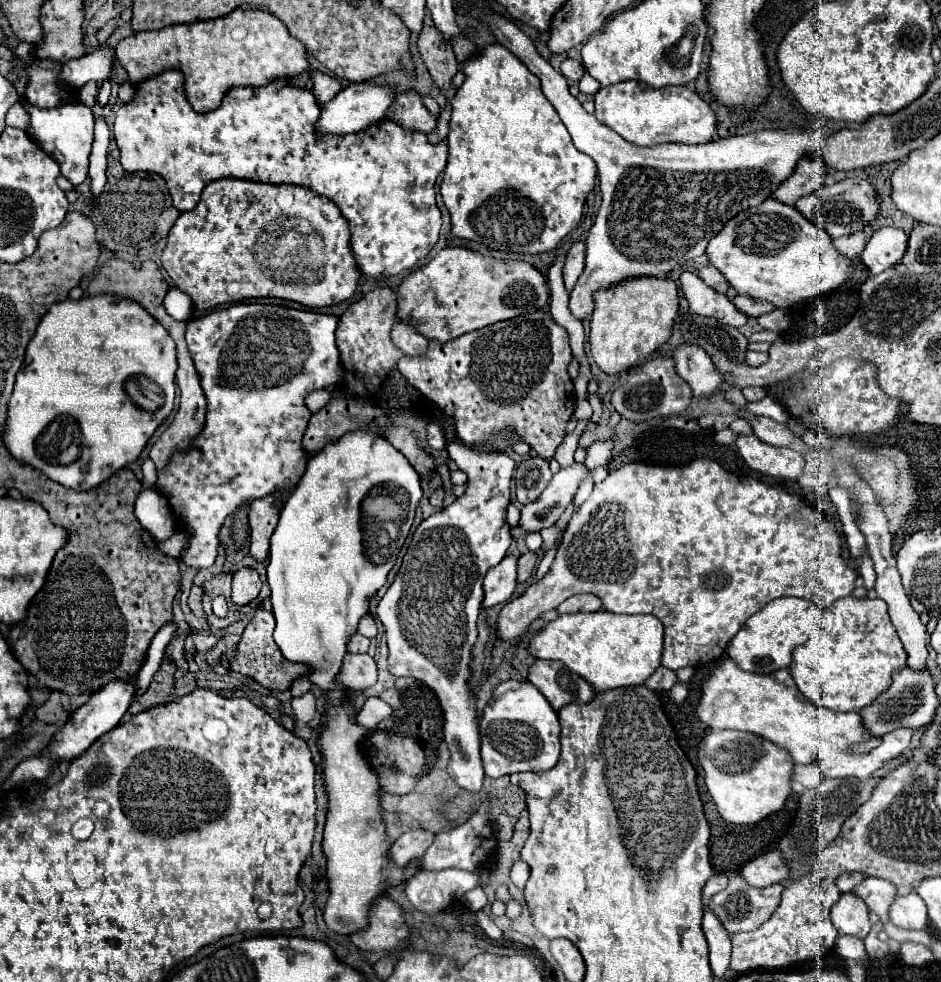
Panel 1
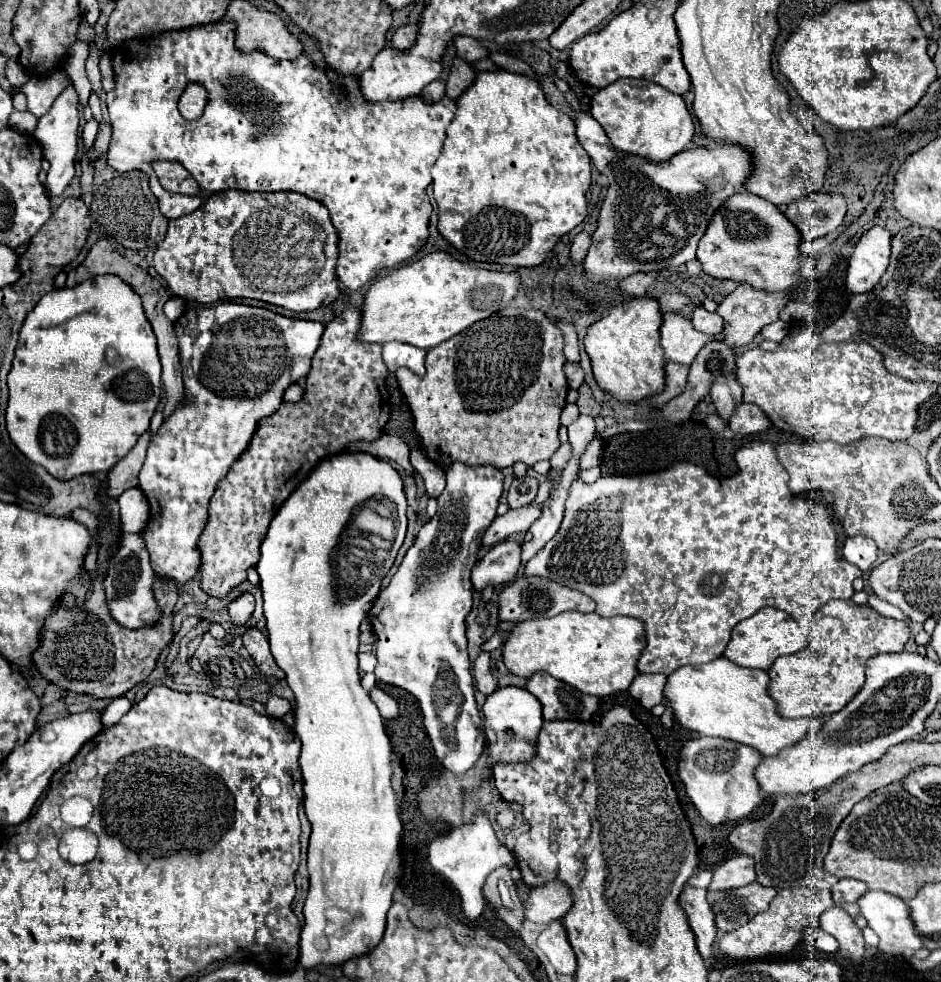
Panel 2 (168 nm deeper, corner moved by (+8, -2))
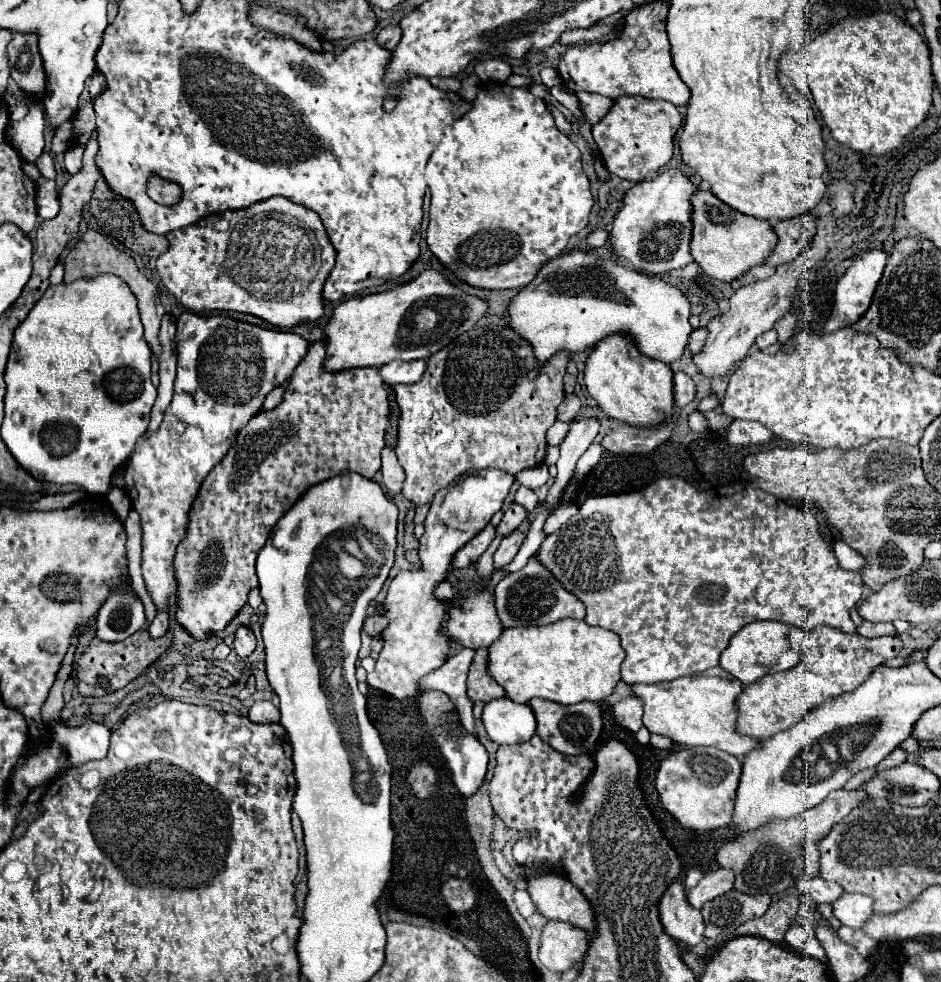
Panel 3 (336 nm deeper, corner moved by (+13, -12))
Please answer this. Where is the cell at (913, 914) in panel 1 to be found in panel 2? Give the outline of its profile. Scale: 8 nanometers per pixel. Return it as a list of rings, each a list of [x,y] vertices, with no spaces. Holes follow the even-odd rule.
[[[869,889],[863,897],[859,897],[857,905],[861,909],[861,915],[867,919],[867,925],[879,935],[879,939],[881,939],[879,949],[881,951],[885,951],[889,955],[903,955],[903,957],[909,959],[917,949],[923,947],[923,939],[915,931],[913,921],[909,917],[909,907],[899,897],[895,897],[891,893],[885,893],[885,891],[873,891],[873,889]]]

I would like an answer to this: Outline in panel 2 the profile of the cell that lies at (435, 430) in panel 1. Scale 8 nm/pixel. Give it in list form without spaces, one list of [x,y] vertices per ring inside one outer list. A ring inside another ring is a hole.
[[[383,435],[375,443],[363,443],[363,441],[359,441],[359,443],[353,443],[351,449],[369,451],[369,453],[373,453],[379,459],[395,461],[395,463],[399,463],[403,467],[403,471],[405,471],[407,477],[413,477],[413,473],[415,473],[413,465],[409,463],[409,445],[401,437],[397,437],[397,435]]]

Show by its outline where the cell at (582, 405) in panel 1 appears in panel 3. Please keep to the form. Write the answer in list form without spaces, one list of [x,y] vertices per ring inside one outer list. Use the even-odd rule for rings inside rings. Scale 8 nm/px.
[[[556,421],[556,423],[548,429],[548,433],[546,433],[548,445],[560,445],[560,441],[562,441],[564,435],[566,435],[566,431],[568,431],[568,423]]]

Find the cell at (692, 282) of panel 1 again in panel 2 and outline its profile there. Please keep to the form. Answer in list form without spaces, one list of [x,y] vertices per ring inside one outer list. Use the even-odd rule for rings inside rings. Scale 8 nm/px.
[[[697,307],[691,315],[691,321],[693,321],[693,327],[701,333],[707,333],[707,335],[719,335],[723,331],[723,319],[717,315],[717,313],[709,313],[705,311],[703,307]]]

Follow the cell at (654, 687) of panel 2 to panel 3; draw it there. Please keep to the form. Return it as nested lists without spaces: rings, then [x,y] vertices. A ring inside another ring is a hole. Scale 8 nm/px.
[[[630,695],[622,701],[618,701],[614,707],[614,719],[616,723],[620,723],[622,727],[630,729],[630,731],[638,731],[642,727],[642,713],[644,713],[644,703],[640,697]]]

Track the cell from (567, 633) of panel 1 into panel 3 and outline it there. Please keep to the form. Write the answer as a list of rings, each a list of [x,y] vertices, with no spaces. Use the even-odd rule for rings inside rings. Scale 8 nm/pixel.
[[[562,619],[542,627],[510,627],[488,647],[488,671],[504,687],[506,697],[528,703],[534,697],[562,705],[580,701],[604,701],[620,681],[620,665],[626,651],[614,631],[590,627],[584,621]]]

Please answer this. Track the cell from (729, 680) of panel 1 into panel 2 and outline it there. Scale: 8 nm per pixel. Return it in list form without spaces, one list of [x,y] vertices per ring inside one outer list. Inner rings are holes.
[[[719,657],[711,663],[703,663],[703,665],[695,665],[695,667],[687,665],[687,667],[677,669],[675,673],[671,673],[667,677],[663,697],[665,697],[665,705],[669,705],[673,709],[675,719],[685,729],[695,731],[699,735],[723,737],[723,739],[731,739],[731,741],[749,745],[749,747],[757,749],[761,755],[777,755],[783,747],[789,747],[789,745],[805,739],[813,729],[819,729],[819,721],[817,719],[785,719],[785,717],[781,717],[775,709],[775,701],[771,697],[767,697],[769,695],[767,687],[769,687],[767,671],[753,671],[747,667],[739,667],[733,661],[729,661],[727,657]]]

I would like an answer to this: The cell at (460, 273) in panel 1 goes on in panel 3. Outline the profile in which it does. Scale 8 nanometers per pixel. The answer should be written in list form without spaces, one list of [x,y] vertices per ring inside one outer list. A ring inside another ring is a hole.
[[[426,269],[416,279],[394,289],[354,297],[334,309],[326,325],[328,357],[326,371],[352,367],[382,367],[386,361],[428,359],[458,335],[470,331],[488,311],[482,297],[464,293],[440,271]]]

